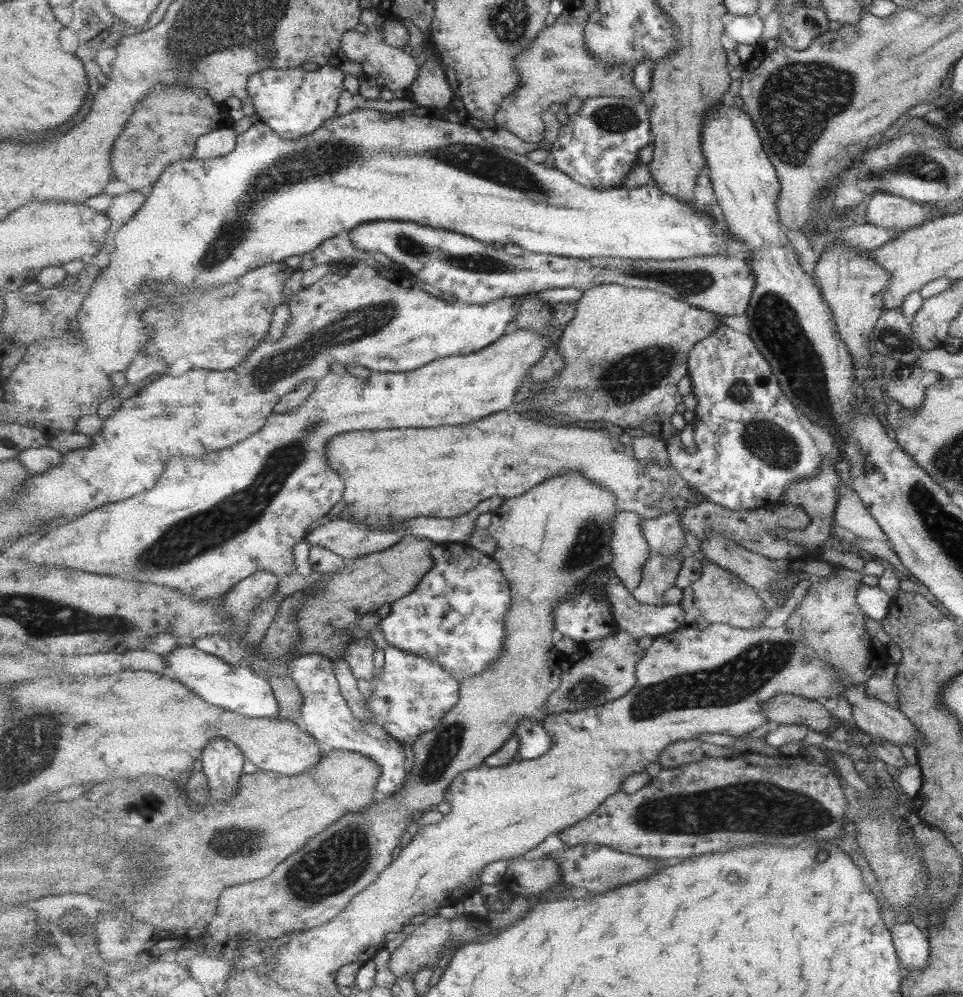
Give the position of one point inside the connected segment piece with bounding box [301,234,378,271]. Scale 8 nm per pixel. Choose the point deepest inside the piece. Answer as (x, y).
(339, 248)

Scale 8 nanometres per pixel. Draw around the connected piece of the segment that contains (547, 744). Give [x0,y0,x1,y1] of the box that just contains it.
[515,716,554,760]

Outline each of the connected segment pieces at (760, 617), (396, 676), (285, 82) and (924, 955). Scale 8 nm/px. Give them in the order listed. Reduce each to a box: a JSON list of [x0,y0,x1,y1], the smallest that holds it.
[[682,559,769,630],[366,644,462,745],[248,65,347,139],[889,921,930,974]]

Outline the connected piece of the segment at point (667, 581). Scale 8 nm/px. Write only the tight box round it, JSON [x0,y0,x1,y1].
[632,555,683,606]

